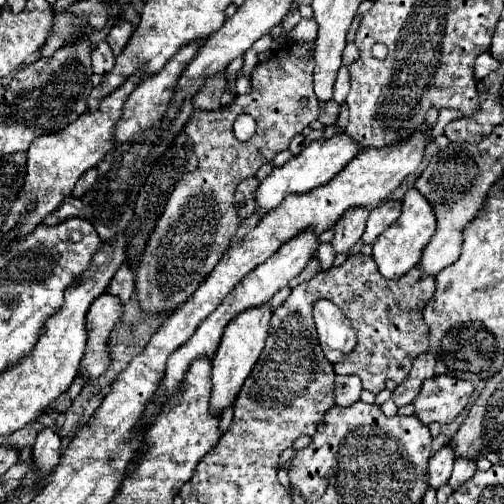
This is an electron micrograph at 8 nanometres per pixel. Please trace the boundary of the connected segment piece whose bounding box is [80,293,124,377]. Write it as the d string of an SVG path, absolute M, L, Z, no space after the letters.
M104 293L96 299L96 303L88 311L88 345L84 359L80 363L80 371L86 371L90 377L102 375L112 357L108 351L108 339L114 325L120 321L124 311L122 301L116 295Z

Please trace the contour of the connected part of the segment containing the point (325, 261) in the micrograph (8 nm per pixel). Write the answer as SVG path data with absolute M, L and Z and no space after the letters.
M320 243L320 247L318 247L318 259L320 259L322 271L324 271L324 269L330 269L330 267L332 267L334 255L336 255L336 251L334 251L332 243Z

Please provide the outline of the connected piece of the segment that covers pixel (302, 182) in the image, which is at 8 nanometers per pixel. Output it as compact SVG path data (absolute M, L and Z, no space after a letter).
M336 133L330 139L318 139L312 141L310 145L306 145L298 155L294 155L286 165L276 167L258 187L256 191L256 203L258 203L258 213L266 215L270 209L278 207L282 203L282 199L290 193L304 193L310 191L314 187L320 187L324 183L328 183L334 175L338 175L348 161L352 161L358 155L360 147L358 143L346 135L346 133Z

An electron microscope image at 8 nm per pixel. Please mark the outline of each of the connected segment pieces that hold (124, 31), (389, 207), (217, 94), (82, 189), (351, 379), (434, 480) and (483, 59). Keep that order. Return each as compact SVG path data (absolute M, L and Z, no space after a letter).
M124 21L124 23L120 23L120 25L114 25L114 27L110 29L110 33L108 33L108 37L106 37L106 43L108 43L110 49L114 51L114 55L120 55L120 51L126 47L128 39L132 37L132 33L134 33L134 25L128 23L128 21Z
M386 201L386 203L380 203L376 205L372 211L370 211L370 217L368 217L368 225L366 225L366 231L362 235L364 243L374 243L376 237L388 227L392 225L398 217L400 217L400 209L402 209L402 203L400 201Z
M220 71L220 73L208 77L206 83L200 87L200 93L194 99L194 107L196 109L206 109L206 111L218 109L224 87L226 87L226 71Z
M90 169L90 171L86 171L80 179L78 179L78 183L76 183L76 187L74 187L74 197L82 197L90 187L92 187L92 183L96 181L96 169Z
M338 375L336 377L336 389L334 389L336 405L348 407L360 399L360 393L362 393L362 383L356 375Z
M448 445L432 455L430 467L428 467L428 485L434 491L438 491L442 485L448 483L450 473L452 473L452 465L454 465L454 455L450 455Z
M486 51L486 53L478 55L478 59L476 59L476 67L474 67L474 75L476 75L476 79L482 79L482 77L486 77L488 73L496 71L498 67L500 67L500 63Z

